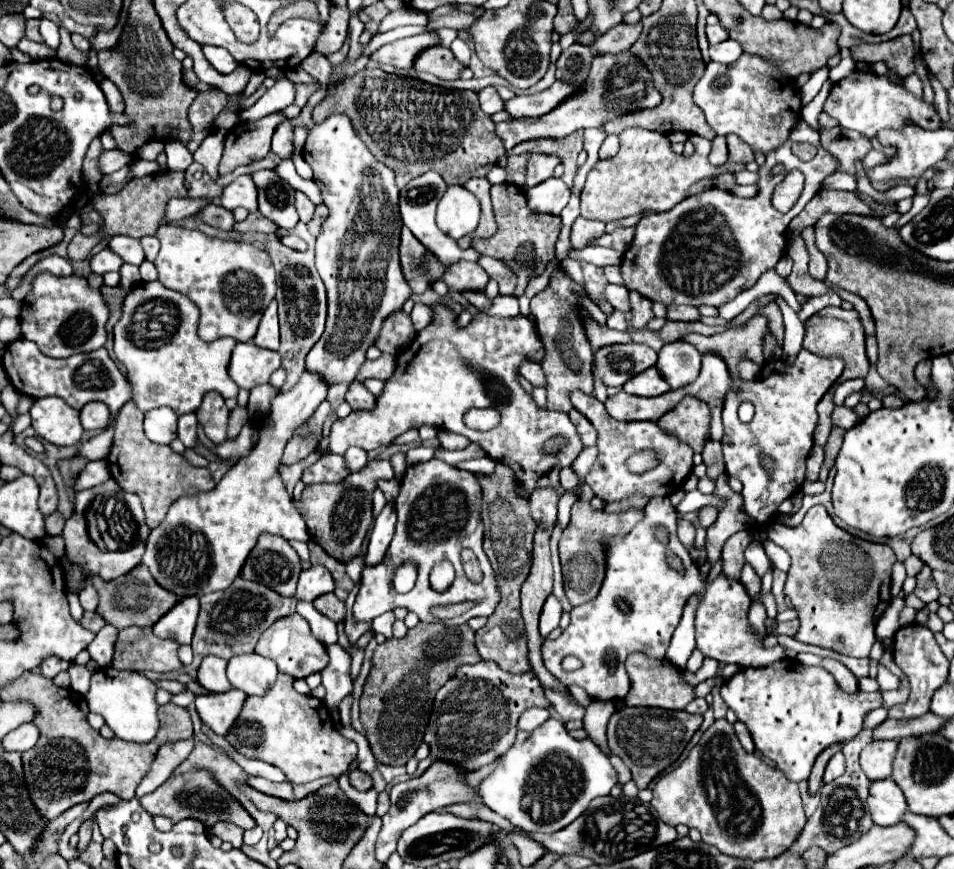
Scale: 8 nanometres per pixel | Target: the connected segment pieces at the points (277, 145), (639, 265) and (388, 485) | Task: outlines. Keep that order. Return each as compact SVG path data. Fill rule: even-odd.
M286 119L274 133L272 137L272 151L280 157L280 159L288 159L292 155L292 149L294 149L294 143L292 143L294 135L292 135L292 127L290 127L290 121Z
M800 119L796 123L796 129L792 129L788 141L784 141L784 145L780 145L780 149L772 149L772 153L766 155L764 165L758 170L758 183L756 183L758 195L756 197L740 199L732 193L716 189L716 191L704 191L704 193L692 195L692 197L684 199L682 203L678 203L676 207L672 207L670 211L644 215L642 221L636 225L634 241L630 245L630 249L624 253L622 263L620 263L624 287L628 291L638 291L642 297L646 297L650 301L660 301L664 305L692 305L692 307L712 305L712 307L720 307L720 305L732 301L738 293L750 289L760 279L760 275L764 271L772 269L782 259L782 255L788 249L788 225L790 225L790 221L820 191L824 179L832 173L836 173L836 161L832 161L832 155L820 145L820 135L816 133L816 129L812 129L804 119ZM796 141L808 141L808 143L816 145L816 149L818 149L816 157L812 161L800 161L798 157L794 157L790 147ZM792 169L798 169L804 173L806 185L804 185L802 197L790 209L790 217L788 217L788 215L782 215L780 211L776 211L772 207L772 191L786 177L786 173L790 173Z
M395 478L391 480L379 480L377 482L378 488L382 490L388 503L393 503L398 496L400 483Z

